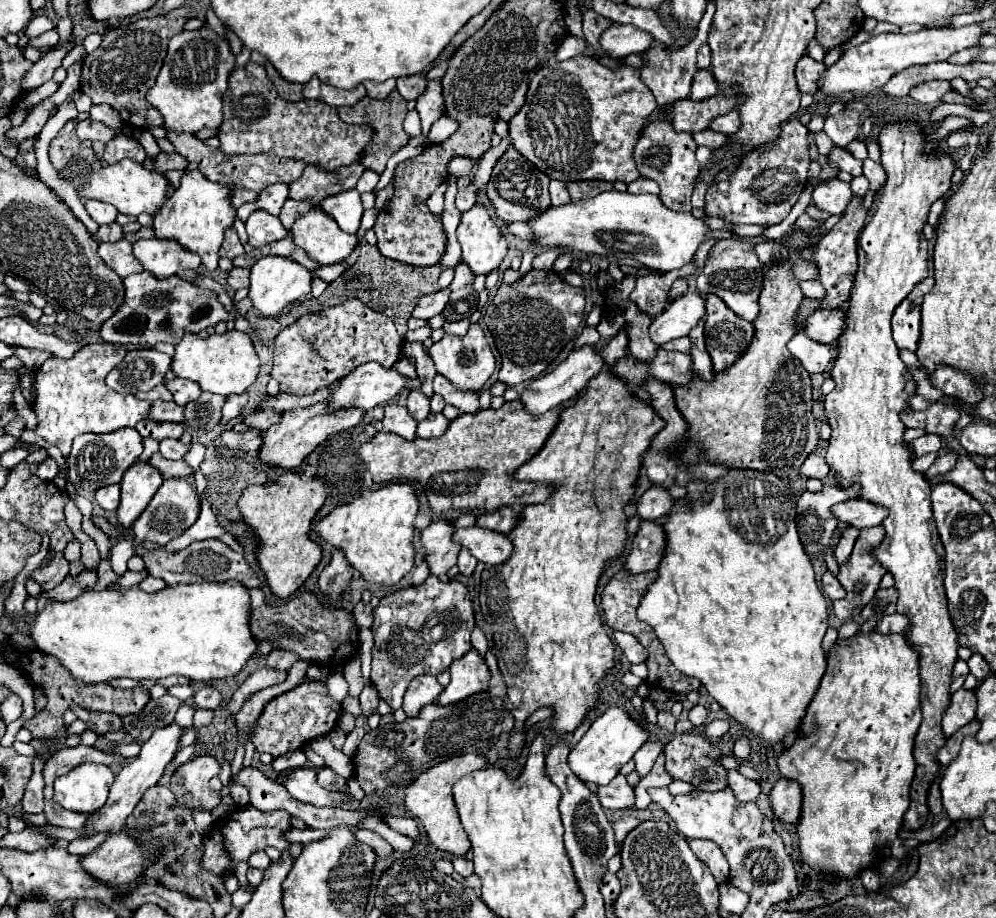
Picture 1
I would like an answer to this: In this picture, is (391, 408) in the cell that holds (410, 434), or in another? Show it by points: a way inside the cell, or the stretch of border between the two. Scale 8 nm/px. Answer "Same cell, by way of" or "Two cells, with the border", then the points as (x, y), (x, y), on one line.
Same cell, by way of (399, 426), (397, 419)

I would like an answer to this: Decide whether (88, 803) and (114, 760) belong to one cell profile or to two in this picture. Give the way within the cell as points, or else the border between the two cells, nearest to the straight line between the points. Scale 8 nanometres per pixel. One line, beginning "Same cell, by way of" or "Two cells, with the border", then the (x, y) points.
Two cells, with the border (53, 800), (54, 781), (58, 777), (69, 773), (74, 767), (82, 763), (92, 762), (104, 764), (112, 768)

